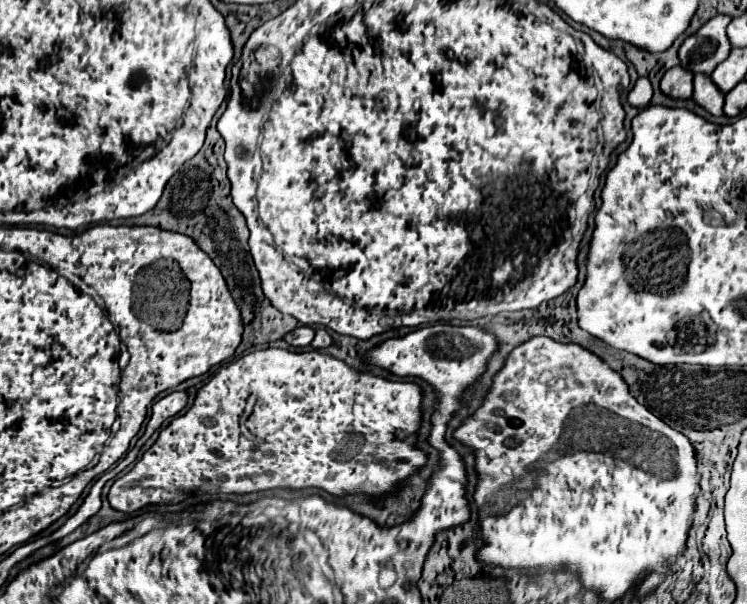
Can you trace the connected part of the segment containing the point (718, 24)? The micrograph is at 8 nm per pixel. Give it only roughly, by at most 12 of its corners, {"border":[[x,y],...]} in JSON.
{"border":[[716,15],[678,49],[680,67],[710,75],[730,55],[726,15]]}

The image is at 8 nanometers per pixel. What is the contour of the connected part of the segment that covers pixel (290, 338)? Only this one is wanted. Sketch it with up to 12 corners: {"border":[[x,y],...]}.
{"border":[[298,327],[284,337],[292,347],[308,347],[314,329]]}

